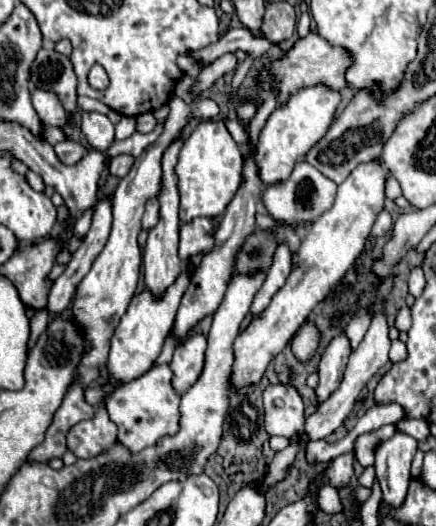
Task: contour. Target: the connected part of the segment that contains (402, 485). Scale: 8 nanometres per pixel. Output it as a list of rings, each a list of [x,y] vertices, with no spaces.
[[[395,430],[395,434],[383,442],[377,450],[375,468],[381,482],[383,500],[389,506],[401,506],[409,486],[411,462],[417,452],[417,440],[409,434]]]

